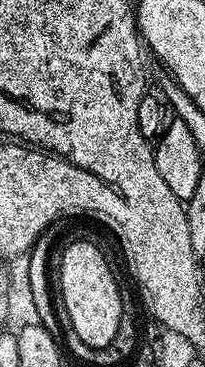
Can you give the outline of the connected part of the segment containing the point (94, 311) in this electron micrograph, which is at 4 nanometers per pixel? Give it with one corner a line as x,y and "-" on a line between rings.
73,241
61,253
59,272
60,291
67,315
71,315
71,327
75,327
79,339
83,339
87,347
107,347
107,343
115,339
127,309
121,302
121,289
104,251
93,241

